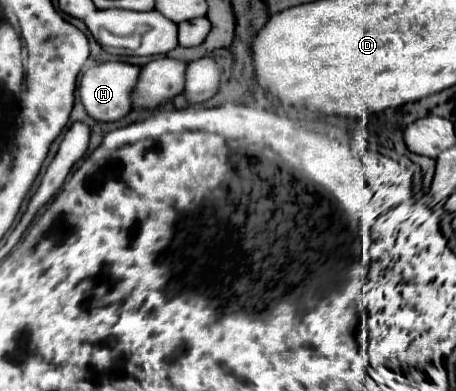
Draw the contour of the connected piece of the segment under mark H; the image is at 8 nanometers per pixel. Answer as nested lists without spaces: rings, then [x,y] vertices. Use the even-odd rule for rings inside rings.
[[[109,61],[87,69],[79,83],[79,97],[87,115],[93,117],[95,121],[117,121],[125,117],[131,111],[131,91],[133,85],[137,83],[137,73],[139,73],[137,65],[121,61]]]

